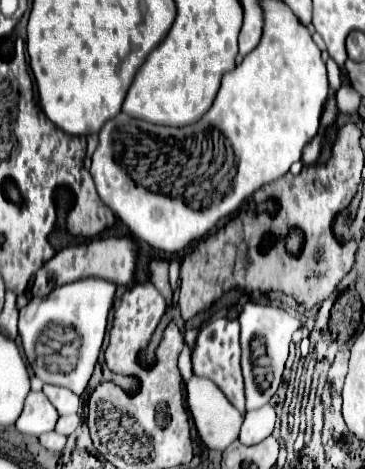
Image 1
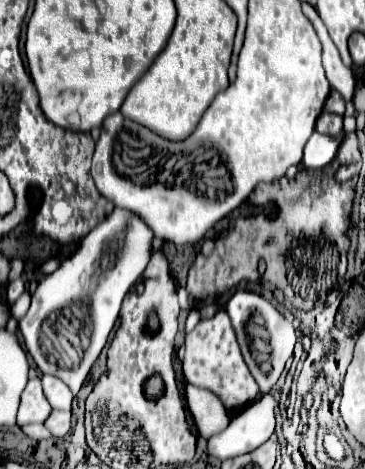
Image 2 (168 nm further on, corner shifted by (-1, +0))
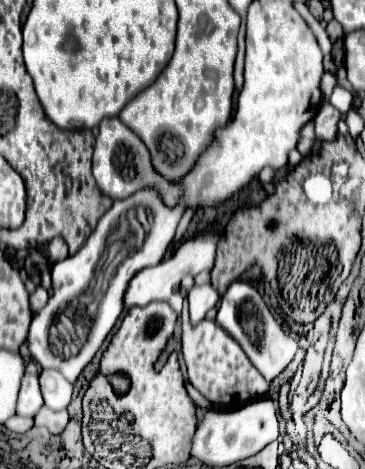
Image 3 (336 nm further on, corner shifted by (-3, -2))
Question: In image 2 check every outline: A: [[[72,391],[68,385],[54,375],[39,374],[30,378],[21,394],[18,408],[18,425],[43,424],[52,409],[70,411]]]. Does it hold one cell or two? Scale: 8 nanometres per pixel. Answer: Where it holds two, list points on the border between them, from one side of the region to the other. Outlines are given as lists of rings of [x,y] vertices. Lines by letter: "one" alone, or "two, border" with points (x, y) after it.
A: two, border (40, 374), (40, 385), (43, 395), (52, 408)

